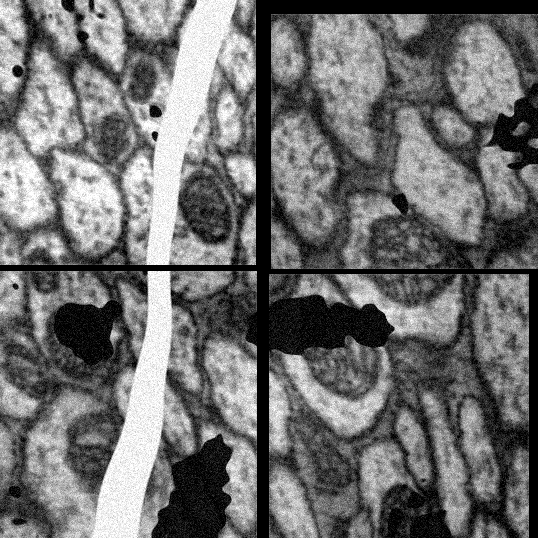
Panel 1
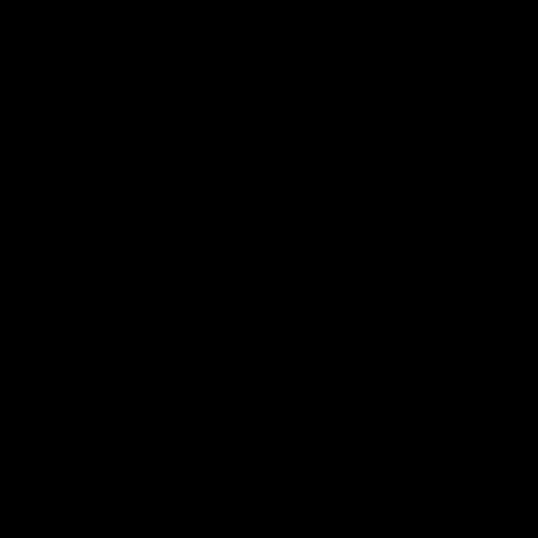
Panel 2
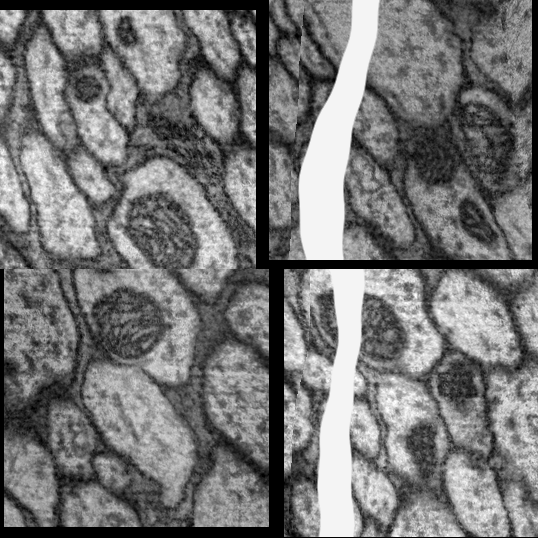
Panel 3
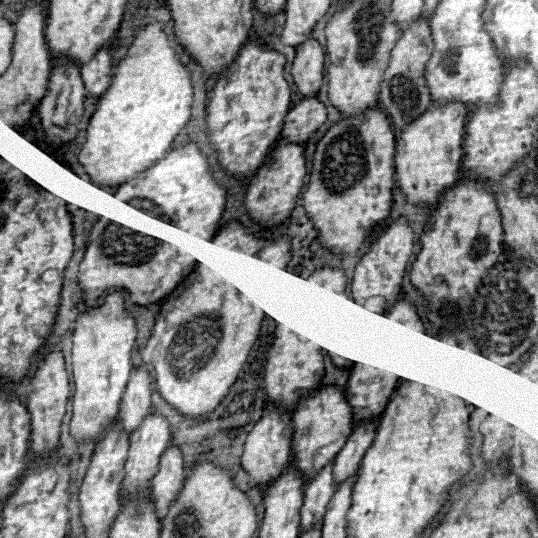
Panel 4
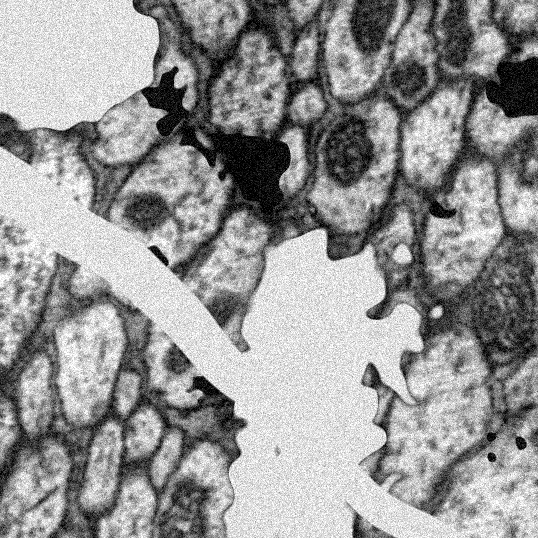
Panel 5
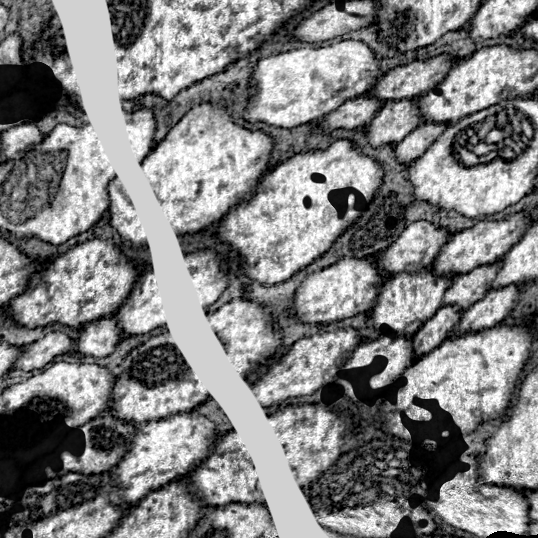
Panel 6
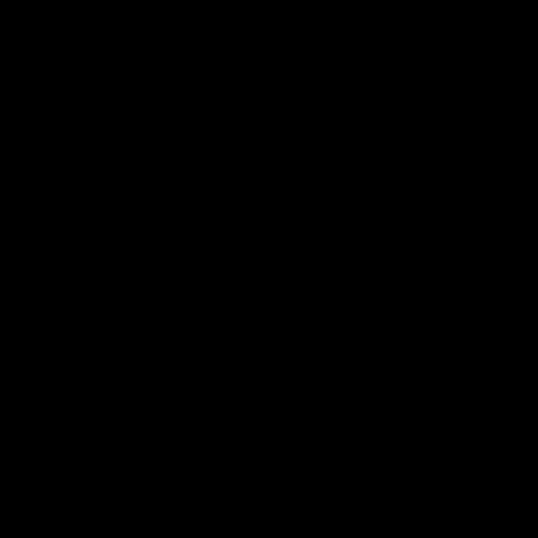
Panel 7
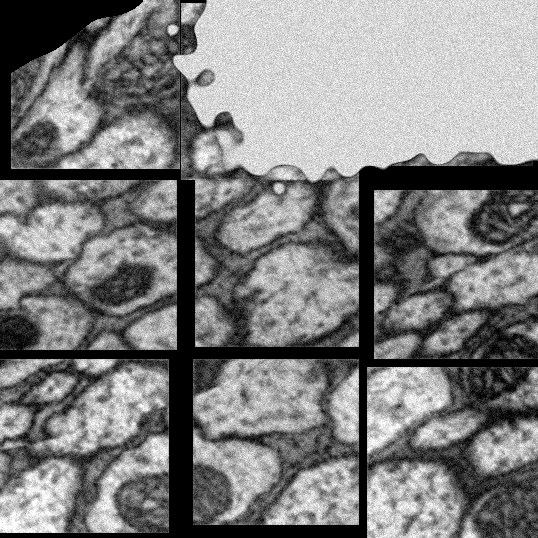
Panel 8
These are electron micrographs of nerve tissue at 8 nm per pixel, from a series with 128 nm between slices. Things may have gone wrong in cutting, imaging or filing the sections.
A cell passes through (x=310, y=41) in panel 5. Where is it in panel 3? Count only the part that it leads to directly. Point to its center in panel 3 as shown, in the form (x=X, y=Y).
(x=364, y=431)

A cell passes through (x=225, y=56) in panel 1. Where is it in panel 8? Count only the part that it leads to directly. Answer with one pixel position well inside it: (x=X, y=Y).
(x=12, y=421)

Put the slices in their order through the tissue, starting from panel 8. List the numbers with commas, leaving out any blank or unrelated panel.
8, 6, 5, 4, 3, 1

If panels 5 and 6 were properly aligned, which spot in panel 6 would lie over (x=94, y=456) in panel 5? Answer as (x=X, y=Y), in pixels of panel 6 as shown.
(x=421, y=64)

